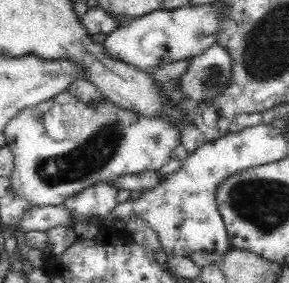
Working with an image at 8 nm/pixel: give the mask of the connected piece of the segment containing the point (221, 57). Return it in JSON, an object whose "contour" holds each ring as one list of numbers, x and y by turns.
{"contour":[[217,43,210,46,208,51,202,55,194,57,189,61,186,71,178,77,178,90,187,106,196,106,198,104,206,107,211,105,213,99,216,99,228,87,232,77,232,58,228,54,226,47]]}

